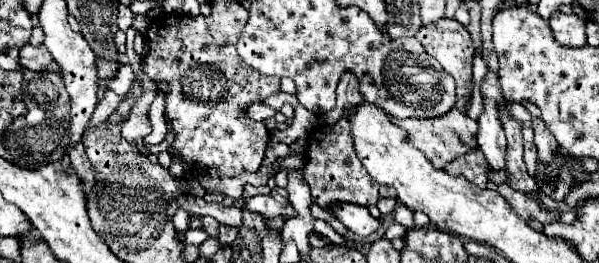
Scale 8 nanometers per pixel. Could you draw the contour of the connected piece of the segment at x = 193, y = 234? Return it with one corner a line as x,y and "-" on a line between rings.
189,229
187,231
187,239
181,241
181,244
185,247
188,245
200,245
208,238
208,234
203,229

